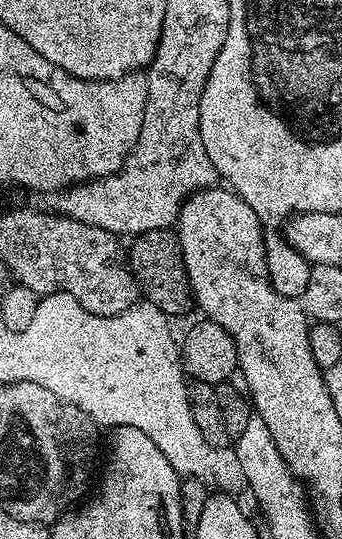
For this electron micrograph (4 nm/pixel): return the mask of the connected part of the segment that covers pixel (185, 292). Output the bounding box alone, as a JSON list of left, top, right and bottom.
[129,230,193,317]

